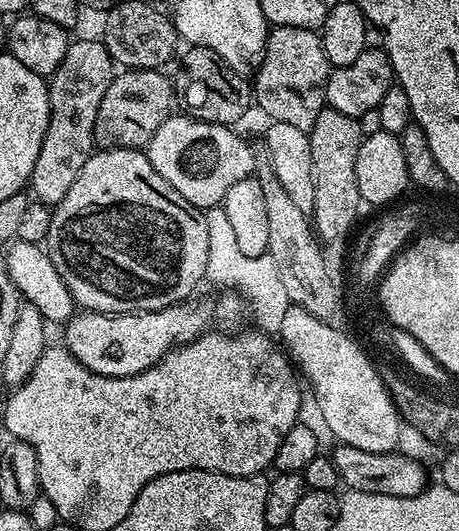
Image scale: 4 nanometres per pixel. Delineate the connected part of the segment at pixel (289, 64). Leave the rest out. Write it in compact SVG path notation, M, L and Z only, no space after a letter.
M274 27L266 36L266 48L262 54L262 62L258 64L252 75L252 99L264 114L267 115L267 120L275 123L283 123L284 125L296 125L296 129L309 133L312 125L316 125L316 117L320 117L322 108L326 106L326 82L331 73L330 62L324 53L324 45L322 44L322 36L317 30L308 27Z

